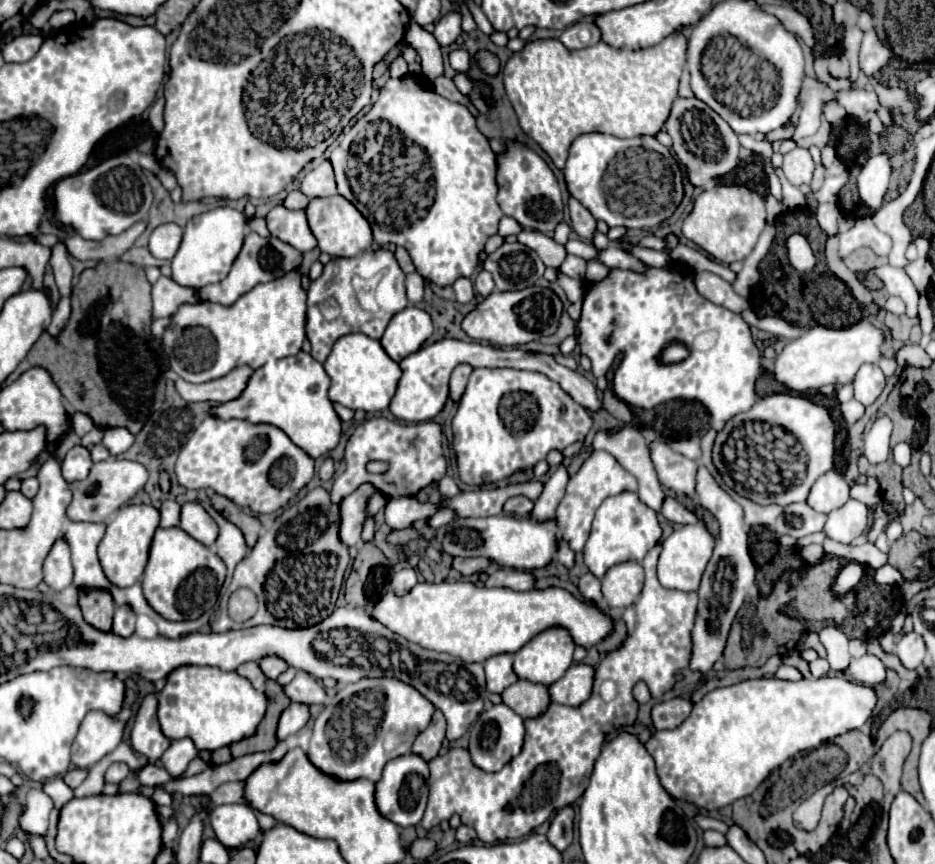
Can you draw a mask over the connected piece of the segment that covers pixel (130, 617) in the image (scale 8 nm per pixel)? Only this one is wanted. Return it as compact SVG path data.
M116 606L114 612L114 626L112 632L120 638L130 638L136 630L136 616L128 606Z

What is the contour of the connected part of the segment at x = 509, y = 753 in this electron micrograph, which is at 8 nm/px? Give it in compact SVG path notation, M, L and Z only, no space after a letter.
M496 704L490 710L482 712L480 718L474 722L470 728L470 756L472 762L486 770L486 772L496 772L500 770L506 762L510 762L522 748L524 744L524 718L518 716L514 710L510 710L506 704Z

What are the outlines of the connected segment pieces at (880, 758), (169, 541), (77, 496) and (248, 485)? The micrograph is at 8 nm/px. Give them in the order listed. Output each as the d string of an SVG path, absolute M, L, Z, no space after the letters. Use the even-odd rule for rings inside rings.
M894 732L894 734L892 734L892 736L890 736L890 738L886 740L886 742L884 742L884 746L882 746L882 748L878 750L878 754L874 754L874 756L870 758L870 772L872 772L872 774L874 774L876 778L880 778L880 782L884 784L884 805L882 808L888 808L888 814L889 814L891 803L892 803L892 798L894 798L894 796L896 796L896 794L900 792L900 776L902 776L902 764L904 764L904 760L906 760L906 756L910 754L910 748L912 748L912 738L910 738L910 734L908 734L908 732Z
M158 528L150 546L148 564L142 576L142 590L148 604L166 620L196 620L216 604L218 590L226 578L226 564L208 546L194 540L182 528Z
M106 460L92 466L90 474L82 482L72 482L72 502L68 506L66 516L74 522L106 522L112 512L124 506L138 490L144 488L148 480L148 472L138 462L130 460Z
M206 418L180 448L176 476L188 490L214 490L256 514L272 514L312 480L314 460L276 426Z

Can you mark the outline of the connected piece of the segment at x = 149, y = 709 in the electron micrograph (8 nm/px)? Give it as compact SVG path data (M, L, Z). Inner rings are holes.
M150 694L142 700L140 710L132 726L132 748L134 752L146 756L150 762L156 762L164 750L170 746L170 740L162 734L156 718L156 696Z

